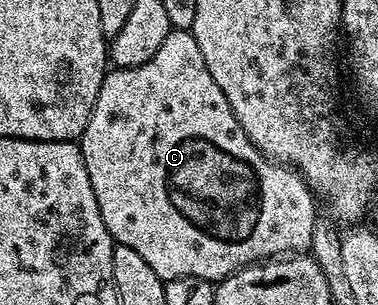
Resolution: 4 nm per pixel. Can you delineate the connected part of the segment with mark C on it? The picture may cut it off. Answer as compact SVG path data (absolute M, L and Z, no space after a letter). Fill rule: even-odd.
M170 30L169 36L163 41L163 45L159 45L155 57L151 57L151 61L143 61L143 65L139 65L138 67L113 67L112 69L106 70L103 85L99 85L99 97L95 97L95 109L87 121L85 132L81 134L79 146L81 148L81 156L83 157L83 165L87 165L87 177L91 177L91 189L95 189L95 201L99 205L99 213L103 217L103 225L107 225L114 244L135 249L135 253L139 253L139 257L143 257L143 261L147 261L147 265L151 265L151 269L155 269L155 273L160 279L203 277L204 279L220 281L229 275L234 275L234 273L241 270L241 268L254 263L269 261L274 257L285 257L290 253L305 253L310 250L308 247L312 245L313 234L317 231L318 204L315 202L313 192L310 191L309 186L305 184L305 180L301 178L301 175L297 171L291 167L278 165L274 163L273 160L265 158L265 154L250 141L247 137L247 133L243 133L243 125L239 125L235 113L231 113L231 105L227 101L227 97L223 97L223 89L219 89L219 85L215 85L215 77L211 77L211 69L207 69L207 61L203 61L203 53L199 53L199 45L195 41L192 31Z

